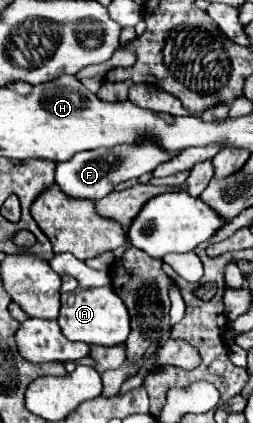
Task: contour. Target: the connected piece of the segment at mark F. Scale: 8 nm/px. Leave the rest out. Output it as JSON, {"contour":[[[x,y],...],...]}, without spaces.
{"contour":[[[118,145],[114,149],[94,149],[86,153],[78,153],[68,161],[56,163],[56,185],[68,197],[76,199],[102,199],[106,197],[118,183],[128,181],[132,177],[140,177],[148,171],[154,171],[158,163],[162,163],[170,153],[162,153],[162,149],[154,149],[154,145]]]}

